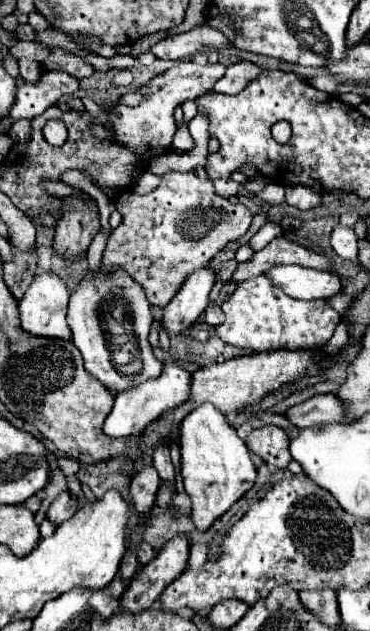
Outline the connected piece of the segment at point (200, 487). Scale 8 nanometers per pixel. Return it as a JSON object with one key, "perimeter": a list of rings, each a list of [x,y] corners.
{"perimeter":[[[214,404],[198,406],[180,422],[180,454],[184,488],[192,500],[192,520],[198,530],[208,530],[216,518],[252,488],[256,466],[244,440]]]}

